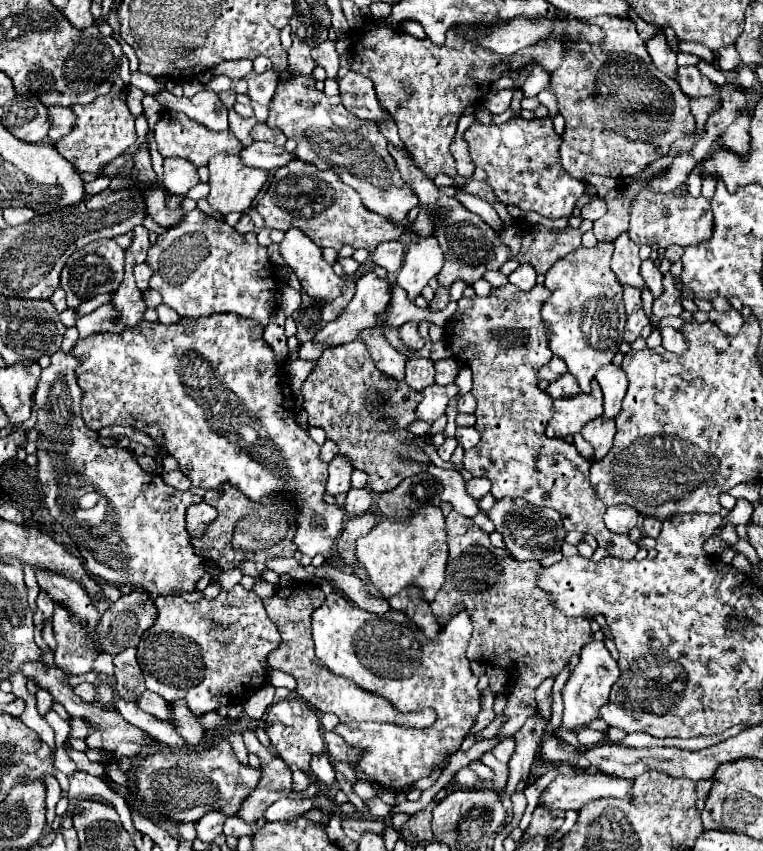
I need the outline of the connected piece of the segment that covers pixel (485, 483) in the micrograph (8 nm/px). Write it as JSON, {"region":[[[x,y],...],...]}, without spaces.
{"region":[[[470,479],[468,483],[466,483],[466,489],[468,489],[468,493],[474,497],[474,499],[482,499],[488,491],[490,491],[490,481],[488,479]]]}

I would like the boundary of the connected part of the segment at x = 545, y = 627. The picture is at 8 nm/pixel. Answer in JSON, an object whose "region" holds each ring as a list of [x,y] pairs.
{"region":[[[456,511],[446,517],[446,527],[450,547],[446,583],[432,601],[432,609],[436,617],[448,621],[448,613],[456,603],[464,603],[474,625],[466,657],[469,661],[500,665],[510,673],[514,685],[504,709],[508,721],[500,735],[514,735],[536,713],[534,689],[544,677],[558,675],[568,659],[592,641],[590,622],[582,617],[567,617],[548,603],[546,595],[536,587],[542,571],[538,561],[512,559],[504,549],[496,549],[472,519],[460,517]]]}

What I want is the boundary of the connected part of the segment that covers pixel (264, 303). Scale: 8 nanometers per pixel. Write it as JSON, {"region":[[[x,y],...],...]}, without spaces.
{"region":[[[200,209],[190,211],[180,225],[158,235],[158,241],[148,249],[146,263],[152,265],[154,271],[150,289],[158,291],[164,297],[164,305],[174,309],[182,317],[198,319],[198,317],[210,317],[214,313],[232,311],[250,317],[258,321],[262,327],[266,327],[270,315],[278,309],[276,307],[278,283],[274,279],[274,267],[268,261],[266,247],[258,245],[254,233],[240,235],[228,223],[216,221],[214,217],[202,213]]]}

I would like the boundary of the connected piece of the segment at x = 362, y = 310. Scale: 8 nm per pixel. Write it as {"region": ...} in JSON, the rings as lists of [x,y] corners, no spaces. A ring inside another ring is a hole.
{"region":[[[370,271],[370,273],[362,275],[362,277],[358,277],[358,279],[356,279],[356,295],[354,295],[354,299],[348,303],[348,307],[346,307],[332,323],[328,323],[324,329],[320,329],[320,333],[316,333],[316,337],[312,339],[312,343],[324,345],[326,349],[352,343],[352,341],[358,337],[358,331],[360,331],[360,329],[374,327],[374,325],[380,323],[376,317],[382,315],[382,313],[388,309],[390,297],[392,297],[392,293],[390,293],[388,281],[378,279],[378,275],[376,275],[374,271]]]}

